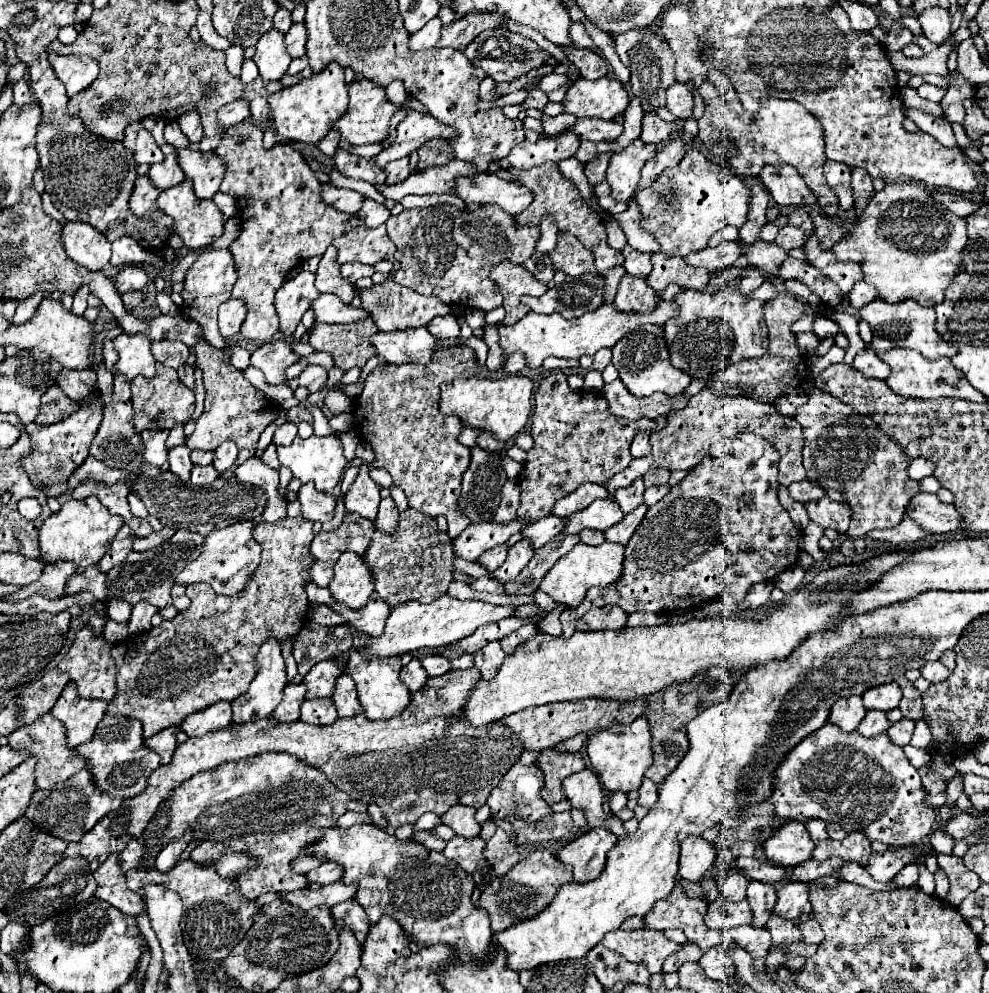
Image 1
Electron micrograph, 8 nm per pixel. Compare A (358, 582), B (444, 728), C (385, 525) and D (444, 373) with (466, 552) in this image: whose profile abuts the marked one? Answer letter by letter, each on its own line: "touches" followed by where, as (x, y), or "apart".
A: apart
B: apart
C: apart
D: touches (462, 531)

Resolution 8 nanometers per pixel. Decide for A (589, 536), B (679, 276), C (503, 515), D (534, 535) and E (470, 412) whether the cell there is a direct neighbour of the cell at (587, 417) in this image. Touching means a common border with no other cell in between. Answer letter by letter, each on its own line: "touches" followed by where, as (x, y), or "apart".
A: apart
B: apart
C: touches (519, 497)
D: touches (539, 519)
E: touches (531, 409)

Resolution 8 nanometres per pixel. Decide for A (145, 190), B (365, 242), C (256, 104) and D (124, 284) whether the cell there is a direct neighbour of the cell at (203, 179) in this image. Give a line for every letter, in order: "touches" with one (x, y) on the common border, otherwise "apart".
A: apart
B: touches (224, 168)
C: apart
D: apart

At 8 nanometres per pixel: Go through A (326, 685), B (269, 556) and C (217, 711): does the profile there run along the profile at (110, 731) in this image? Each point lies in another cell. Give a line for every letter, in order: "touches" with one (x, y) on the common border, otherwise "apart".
A: apart
B: touches (131, 718)
C: apart

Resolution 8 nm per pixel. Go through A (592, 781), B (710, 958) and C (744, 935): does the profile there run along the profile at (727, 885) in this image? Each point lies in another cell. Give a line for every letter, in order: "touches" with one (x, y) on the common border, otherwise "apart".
A: apart
B: apart
C: apart

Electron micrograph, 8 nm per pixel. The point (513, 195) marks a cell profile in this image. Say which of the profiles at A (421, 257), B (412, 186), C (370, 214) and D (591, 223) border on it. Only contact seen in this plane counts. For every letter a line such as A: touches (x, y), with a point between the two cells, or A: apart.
A: touches (498, 206)
B: touches (462, 176)
C: apart
D: touches (532, 196)

